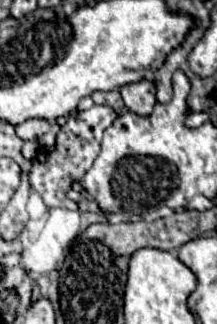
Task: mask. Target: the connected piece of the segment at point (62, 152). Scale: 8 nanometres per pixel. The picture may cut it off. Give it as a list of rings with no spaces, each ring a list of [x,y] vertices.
[[[92,106],[90,110],[74,112],[68,116],[68,122],[60,128],[56,144],[48,148],[46,156],[36,156],[32,160],[30,168],[30,186],[34,192],[38,192],[48,208],[68,208],[78,210],[76,202],[68,200],[66,192],[72,188],[74,182],[80,182],[80,178],[86,174],[86,170],[92,166],[92,162],[98,156],[102,132],[106,126],[110,126],[116,120],[116,110],[110,106]]]

